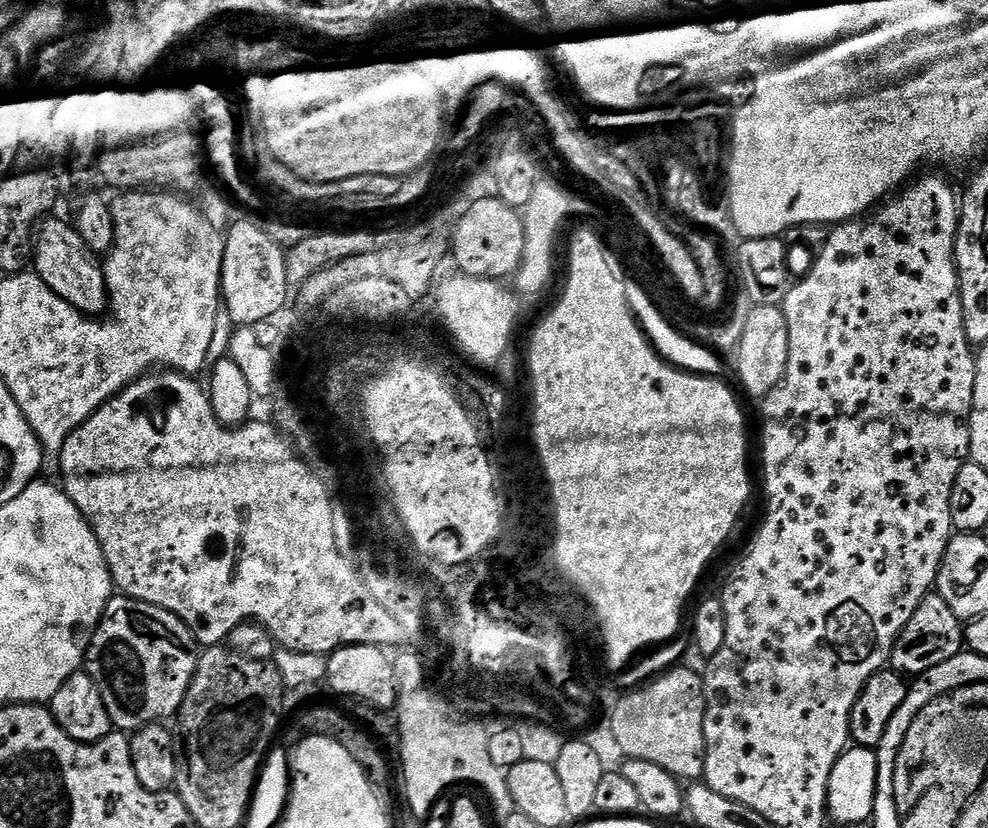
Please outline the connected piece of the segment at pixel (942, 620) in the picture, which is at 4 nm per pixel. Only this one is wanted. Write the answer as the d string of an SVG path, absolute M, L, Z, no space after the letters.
M939 594L925 596L892 646L891 671L915 678L936 666L938 662L946 662L946 658L954 658L954 654L965 651L964 629L965 625Z

